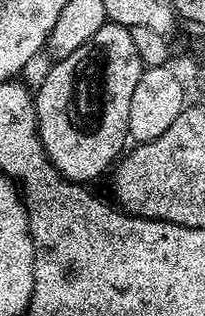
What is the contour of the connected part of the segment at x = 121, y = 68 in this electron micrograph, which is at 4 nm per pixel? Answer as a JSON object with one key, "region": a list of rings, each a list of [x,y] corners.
{"region":[[[107,21],[100,30],[96,32],[96,43],[108,45],[108,55],[110,55],[110,63],[108,63],[108,87],[110,93],[114,91],[114,115],[106,115],[104,123],[98,125],[98,131],[88,135],[88,137],[78,137],[76,133],[72,133],[72,121],[70,121],[70,85],[72,85],[72,73],[74,73],[74,63],[78,59],[77,53],[68,53],[68,57],[57,60],[49,68],[47,73],[41,76],[38,91],[33,92],[34,108],[36,109],[36,117],[38,118],[38,136],[44,145],[44,154],[50,158],[50,164],[60,172],[65,179],[72,183],[80,183],[83,185],[89,184],[89,179],[98,179],[102,174],[109,172],[111,168],[117,164],[120,156],[127,150],[128,136],[128,108],[132,105],[132,92],[136,89],[136,84],[140,82],[140,77],[143,73],[142,58],[140,53],[136,53],[136,44],[132,41],[132,33],[129,27],[121,27],[118,23]]]}

